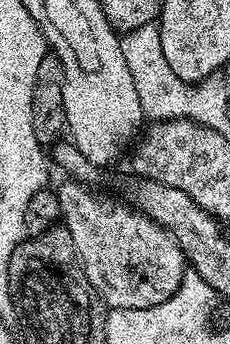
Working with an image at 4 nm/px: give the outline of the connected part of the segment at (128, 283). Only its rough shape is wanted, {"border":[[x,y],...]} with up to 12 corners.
{"border":[[68,179],[62,224],[108,309],[174,296],[184,252],[145,213]]}

